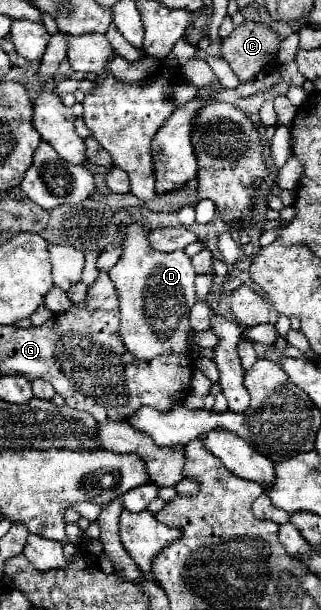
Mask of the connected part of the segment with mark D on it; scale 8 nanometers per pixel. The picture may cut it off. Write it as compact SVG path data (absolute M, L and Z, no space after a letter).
M133 221L123 235L123 253L109 277L119 297L123 343L137 359L153 359L165 351L181 353L191 347L201 351L193 343L189 327L189 311L195 303L195 277L185 251L155 251L149 243L149 233L139 221Z

